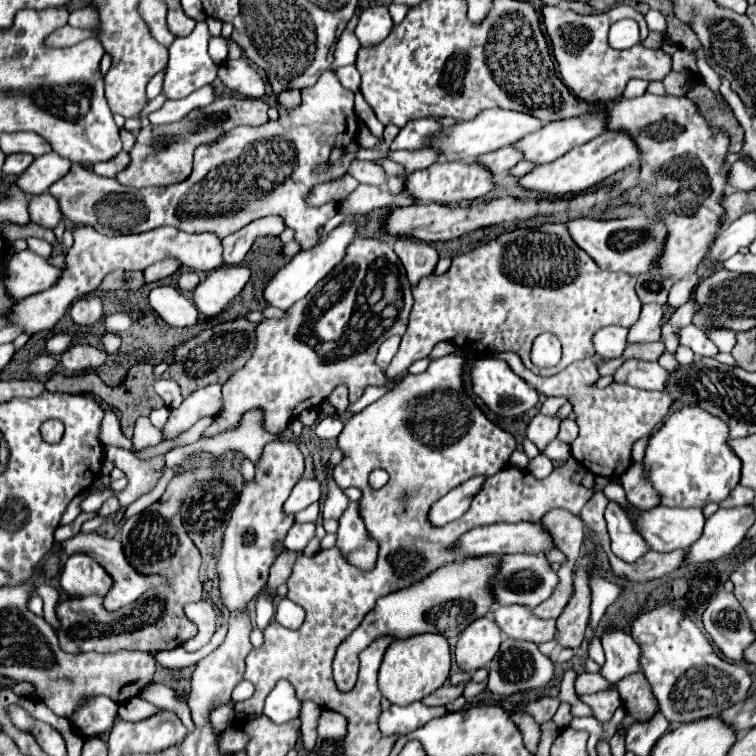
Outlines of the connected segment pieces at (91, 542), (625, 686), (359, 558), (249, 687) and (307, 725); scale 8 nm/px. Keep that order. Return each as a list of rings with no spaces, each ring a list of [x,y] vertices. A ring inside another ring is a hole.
[[[77,534],[77,536],[73,536],[71,540],[65,542],[65,554],[71,556],[71,554],[79,554],[79,552],[89,554],[91,558],[95,558],[111,574],[111,578],[115,580],[113,588],[105,596],[105,608],[107,610],[117,610],[125,604],[135,602],[151,586],[167,584],[167,580],[163,580],[163,576],[143,576],[141,572],[135,572],[135,568],[131,568],[131,564],[127,562],[127,556],[123,552],[123,546],[121,546],[119,538],[105,538],[105,536],[99,536],[99,534]]]
[[[633,672],[631,676],[625,676],[617,682],[623,706],[639,720],[645,722],[657,712],[657,702],[651,694],[649,682],[641,672]]]
[[[349,502],[347,510],[339,518],[337,548],[347,554],[349,562],[361,570],[371,570],[377,558],[377,544],[367,536],[365,522],[359,514],[359,504]]]
[[[239,682],[237,688],[233,690],[231,700],[233,700],[233,702],[243,702],[243,700],[247,700],[251,694],[253,694],[253,684],[251,684],[251,682]]]
[[[303,702],[301,706],[301,740],[305,750],[313,750],[317,742],[317,724],[321,708],[315,702]]]

